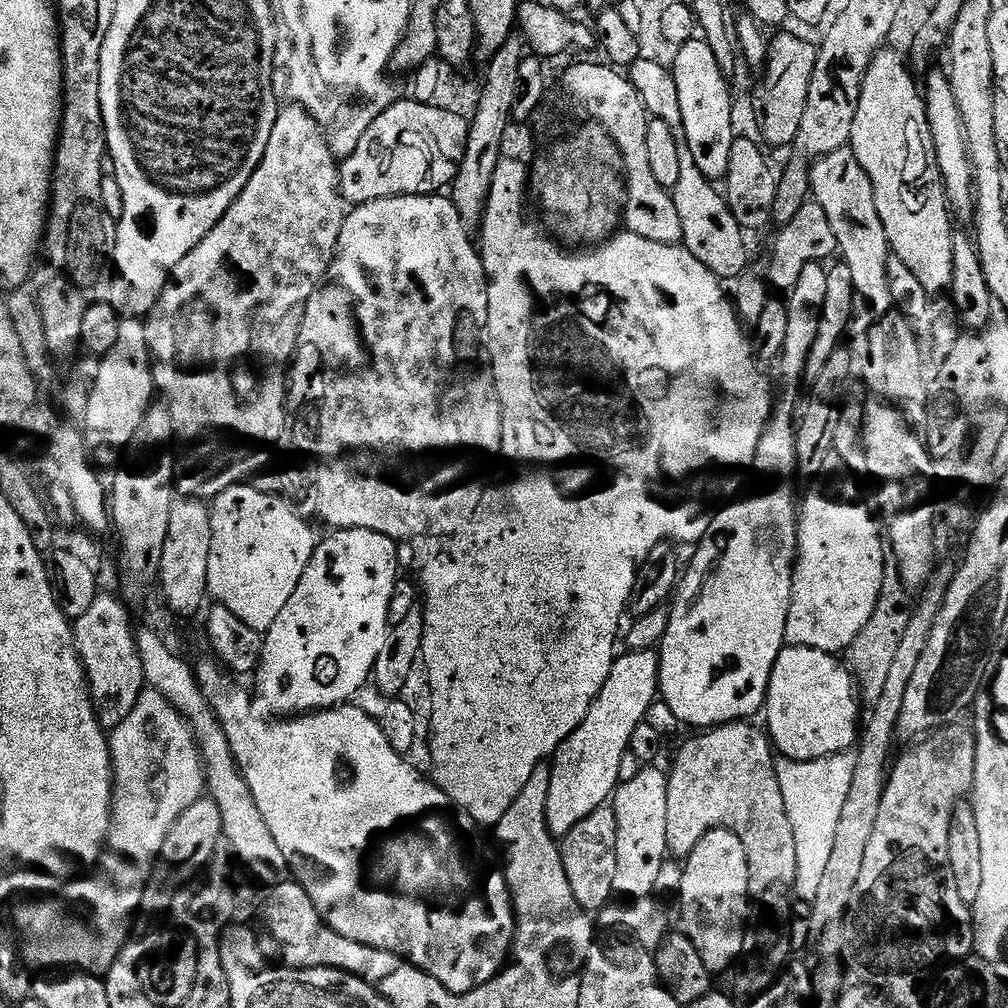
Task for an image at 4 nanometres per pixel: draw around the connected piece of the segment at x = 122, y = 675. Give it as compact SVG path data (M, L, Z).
M98 594L93 604L86 609L86 614L74 621L72 630L76 652L84 661L88 686L92 689L96 717L105 730L118 727L127 718L146 687L137 633L128 622L129 609L125 601L119 595L116 596Z

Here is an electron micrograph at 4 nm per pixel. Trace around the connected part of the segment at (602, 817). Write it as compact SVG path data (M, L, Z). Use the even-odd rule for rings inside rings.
M605 806L582 818L570 834L559 841L562 866L566 866L566 878L570 878L570 890L589 914L599 914L614 900L614 874L618 870L618 818L615 807Z

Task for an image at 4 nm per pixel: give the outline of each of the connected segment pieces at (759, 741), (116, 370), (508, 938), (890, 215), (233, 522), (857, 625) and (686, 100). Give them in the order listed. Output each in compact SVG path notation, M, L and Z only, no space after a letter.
M752 722L722 724L718 728L693 735L696 736L693 740L686 741L677 750L676 761L668 772L666 842L673 857L687 858L711 828L728 828L738 834L746 850L749 885L753 889L767 890L788 886L795 881L798 849L794 846L794 826L790 826L790 818L786 818L786 801L782 799L782 786L778 786L774 745L761 729L760 732Z
M140 318L121 319L118 342L114 342L106 355L99 357L96 377L90 380L82 431L91 459L101 469L111 469L117 463L116 451L119 448L127 449L131 445L144 413L154 400L152 355L146 342L144 326L145 321Z
M207 658L200 665L195 665L195 673L197 682L200 684L200 688L204 691L205 698L209 700L210 706L213 708L214 714L217 716L218 722L221 723L222 730L225 731L226 739L230 744L230 750L233 752L233 757L236 760L236 764L240 769L240 773L243 776L246 786L250 788L250 794L253 795L254 803L258 806L259 813L262 814L263 821L266 822L267 829L274 836L278 847L283 853L283 857L286 858L288 863L288 871L291 879L295 880L296 883L300 884L305 890L306 894L310 894L310 902L314 902L314 906L318 910L318 914L323 918L324 921L330 926L330 930L334 930L338 934L342 934L342 938L350 938L350 942L362 942L362 946L370 946L371 948L377 948L383 952L389 952L395 956L400 956L404 960L407 960L409 964L413 964L414 967L422 969L426 974L430 974L430 978L434 978L438 982L442 982L445 993L452 993L454 997L459 997L467 992L472 992L478 986L482 986L486 982L490 982L496 975L499 974L504 965L508 963L510 959L510 953L512 950L512 937L516 934L516 909L512 905L512 891L508 888L508 879L504 876L503 867L491 864L478 849L472 845L472 840L467 836L466 833L460 829L461 817L454 811L454 805L451 798L437 786L435 780L429 778L427 775L424 776L415 768L414 765L408 761L398 750L394 750L394 746L390 746L390 742L386 742L386 734L382 734L382 726L380 725L379 719L375 715L371 716L368 712L363 712L360 708L355 708L355 703L349 702L346 704L337 704L335 708L321 708L318 712L310 712L307 714L297 714L291 718L272 718L276 720L268 721L263 716L265 713L252 705L252 696L243 688L240 683L237 682L215 659Z
M881 50L870 62L864 75L858 114L854 114L854 130L850 147L852 153L862 162L866 174L870 174L870 182L874 186L874 202L878 206L878 218L882 218L882 226L886 230L888 247L891 255L902 258L914 274L918 274L918 282L929 294L936 294L951 289L954 262L952 261L952 237L954 227L948 217L950 200L946 195L946 181L940 175L940 161L936 158L936 147L932 141L932 128L928 125L928 105L925 97L916 89L913 73L906 63L905 57L896 52Z
M251 483L235 484L218 493L211 501L212 541L210 542L210 570L208 571L208 595L226 610L231 610L246 626L262 634L274 626L274 618L290 602L290 594L302 582L302 574L310 562L318 543L315 531L304 532L308 524L300 524L300 517L292 520L297 512L293 505L283 504L280 500L268 500L260 488L252 488Z
M844 484L840 492L848 500L828 500L816 512L801 511L798 516L798 552L812 560L797 559L792 574L792 605L784 639L794 648L843 653L858 638L858 630L870 622L882 590L886 540L881 525L873 509L852 501L854 485Z
M702 38L679 45L676 61L670 64L672 77L678 86L678 106L682 106L682 126L686 126L686 142L694 163L708 180L723 181L730 166L732 132L732 92L728 89L726 74L718 66L710 46Z

